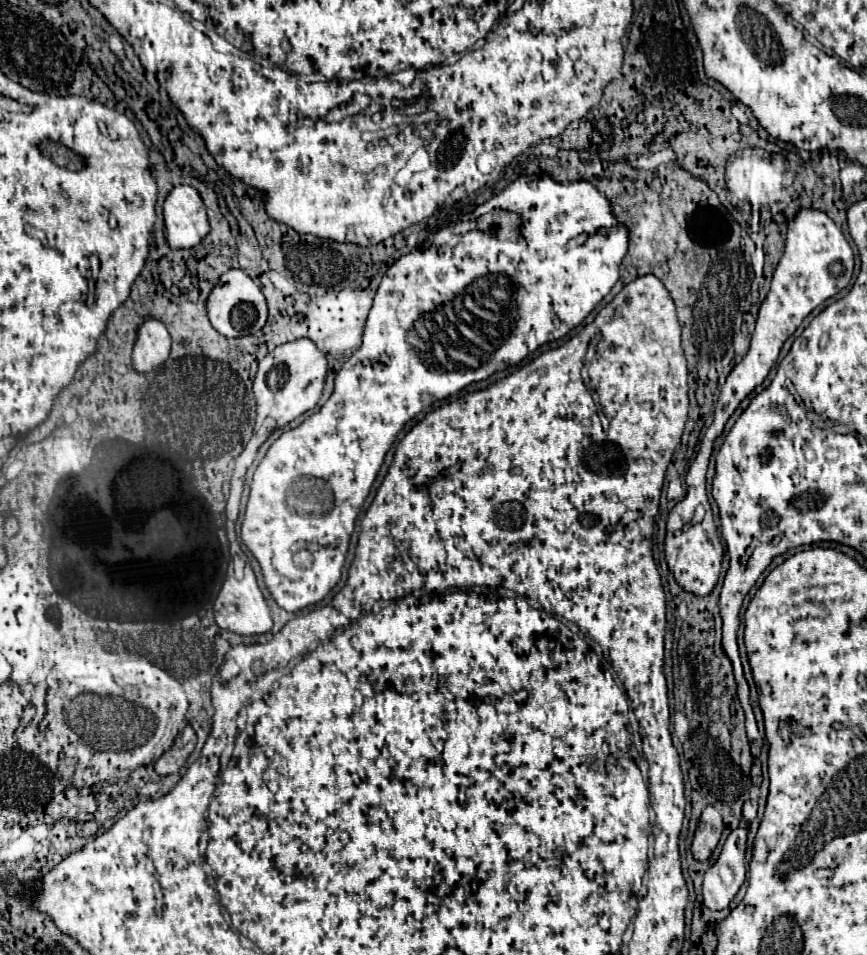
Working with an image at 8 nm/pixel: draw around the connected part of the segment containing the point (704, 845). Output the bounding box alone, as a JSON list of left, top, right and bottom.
[692,804,724,862]

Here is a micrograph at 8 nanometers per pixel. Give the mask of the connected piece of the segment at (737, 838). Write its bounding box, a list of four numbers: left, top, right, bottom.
[704,828,748,910]

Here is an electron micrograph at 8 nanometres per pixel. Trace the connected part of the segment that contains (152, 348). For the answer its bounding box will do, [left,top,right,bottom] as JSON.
[132,320,170,374]

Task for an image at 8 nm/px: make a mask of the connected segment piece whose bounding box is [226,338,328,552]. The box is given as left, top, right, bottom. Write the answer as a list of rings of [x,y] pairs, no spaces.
[[[300,338],[294,342],[286,342],[278,348],[274,348],[266,358],[260,360],[258,372],[254,378],[254,398],[256,398],[256,424],[254,424],[254,434],[250,442],[244,446],[242,454],[236,460],[234,466],[234,476],[232,476],[232,486],[230,486],[230,498],[226,504],[226,534],[230,540],[230,552],[242,552],[240,544],[236,540],[236,518],[240,512],[240,496],[242,496],[242,486],[244,486],[244,476],[248,466],[254,462],[258,448],[268,440],[268,436],[280,428],[280,424],[290,424],[304,412],[312,410],[324,390],[324,380],[328,374],[328,360],[326,356],[318,350],[318,346],[308,340]]]

